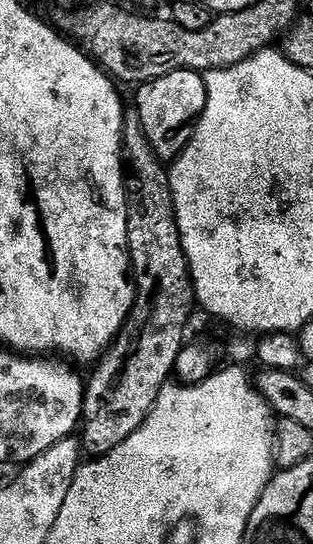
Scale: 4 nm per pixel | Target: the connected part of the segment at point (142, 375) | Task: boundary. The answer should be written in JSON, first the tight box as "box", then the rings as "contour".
{"box":[83,113,195,457],"contour":[[[129,113],[125,116],[125,134],[123,136],[123,155],[129,163],[138,171],[139,174],[128,180],[127,183],[127,198],[129,204],[127,205],[127,245],[129,246],[129,262],[131,264],[131,279],[135,284],[135,302],[133,309],[129,313],[128,319],[125,321],[125,326],[117,335],[117,338],[109,344],[109,350],[97,360],[95,366],[92,368],[93,376],[87,379],[85,383],[85,413],[83,416],[83,431],[85,427],[85,439],[83,438],[83,447],[90,456],[96,457],[99,455],[106,455],[111,453],[111,449],[115,449],[119,445],[123,445],[123,441],[127,441],[127,437],[131,437],[131,433],[135,433],[135,429],[139,429],[143,425],[143,421],[149,414],[152,413],[153,407],[157,404],[157,399],[161,392],[165,390],[167,384],[170,382],[171,376],[174,374],[174,367],[176,365],[176,358],[187,344],[187,337],[185,337],[185,330],[189,327],[189,318],[193,315],[193,307],[195,311],[195,292],[193,289],[193,281],[189,273],[189,263],[185,260],[185,250],[181,244],[181,234],[179,233],[179,225],[177,224],[177,208],[173,205],[173,193],[167,186],[164,178],[156,179],[153,174],[157,171],[159,160],[154,155],[151,145],[145,140],[145,134],[141,128],[141,118],[136,113]]]}

